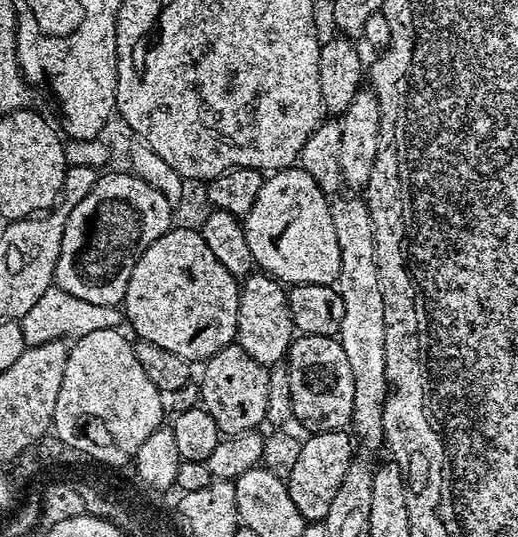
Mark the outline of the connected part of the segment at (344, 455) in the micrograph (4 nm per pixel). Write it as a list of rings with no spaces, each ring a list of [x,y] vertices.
[[[346,430],[316,431],[306,438],[301,442],[301,453],[297,456],[297,462],[285,478],[289,495],[293,497],[293,503],[297,505],[297,511],[301,513],[303,520],[322,521],[329,513],[329,504],[345,477],[345,469],[349,469],[351,464],[353,439]]]

